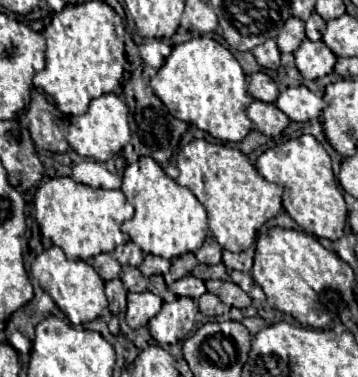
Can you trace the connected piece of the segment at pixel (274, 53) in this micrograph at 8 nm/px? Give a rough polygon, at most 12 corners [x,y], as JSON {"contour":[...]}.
{"contour":[[274,40],[256,46],[252,54],[268,70],[280,68]]}

